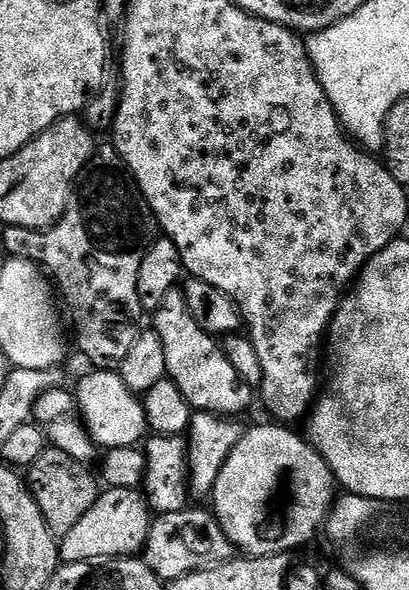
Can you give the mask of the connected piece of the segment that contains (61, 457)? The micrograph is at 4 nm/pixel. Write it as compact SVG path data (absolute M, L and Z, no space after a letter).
M48 448L37 456L35 463L29 467L29 485L31 495L37 500L37 508L41 508L41 516L45 516L45 524L56 536L70 532L77 525L77 520L93 508L101 493L101 482L91 475L92 467L77 461L69 452L61 452Z

